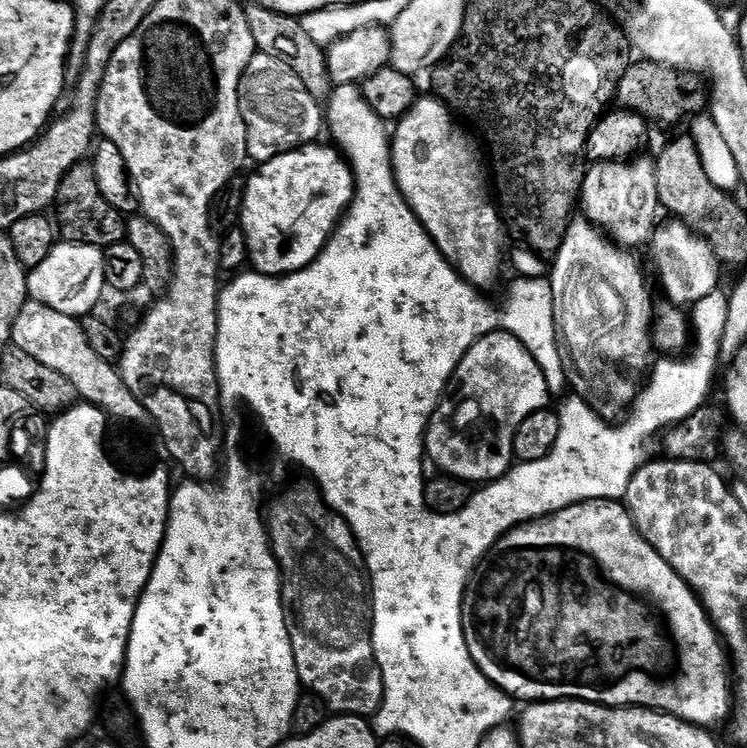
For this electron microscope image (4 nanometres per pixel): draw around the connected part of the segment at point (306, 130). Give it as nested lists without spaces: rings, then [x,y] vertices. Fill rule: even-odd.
[[[261,54],[255,55],[245,70],[238,90],[239,112],[247,130],[247,150],[251,161],[261,164],[280,153],[315,143],[324,124],[324,112],[301,80],[289,67]]]

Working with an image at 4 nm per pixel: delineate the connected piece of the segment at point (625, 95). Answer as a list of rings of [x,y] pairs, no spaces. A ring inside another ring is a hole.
[[[641,59],[626,70],[616,88],[615,99],[621,109],[636,112],[653,125],[676,124],[679,120],[687,121],[701,115],[709,107],[710,88],[697,73],[682,72],[678,68],[668,68],[665,64]]]

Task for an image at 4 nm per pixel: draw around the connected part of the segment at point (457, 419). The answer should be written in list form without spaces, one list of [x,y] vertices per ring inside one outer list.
[[[505,331],[486,334],[470,346],[470,350],[456,367],[444,399],[428,421],[428,431],[424,437],[427,459],[429,456],[444,471],[441,473],[445,477],[462,480],[472,486],[497,480],[513,467],[512,443],[518,426],[522,426],[522,422],[526,422],[530,414],[545,411],[549,407],[548,401],[550,395],[543,372],[538,362],[527,352],[526,346]]]

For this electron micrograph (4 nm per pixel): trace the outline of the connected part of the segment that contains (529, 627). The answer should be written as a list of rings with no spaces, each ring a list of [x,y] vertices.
[[[615,500],[586,501],[570,505],[542,520],[521,524],[502,536],[476,569],[465,595],[464,637],[482,674],[486,674],[489,682],[517,701],[585,700],[591,704],[605,704],[607,708],[651,708],[697,726],[713,726],[719,720],[727,721],[730,716],[724,709],[724,691],[730,687],[730,660],[717,629],[696,593],[637,530],[627,507]]]

